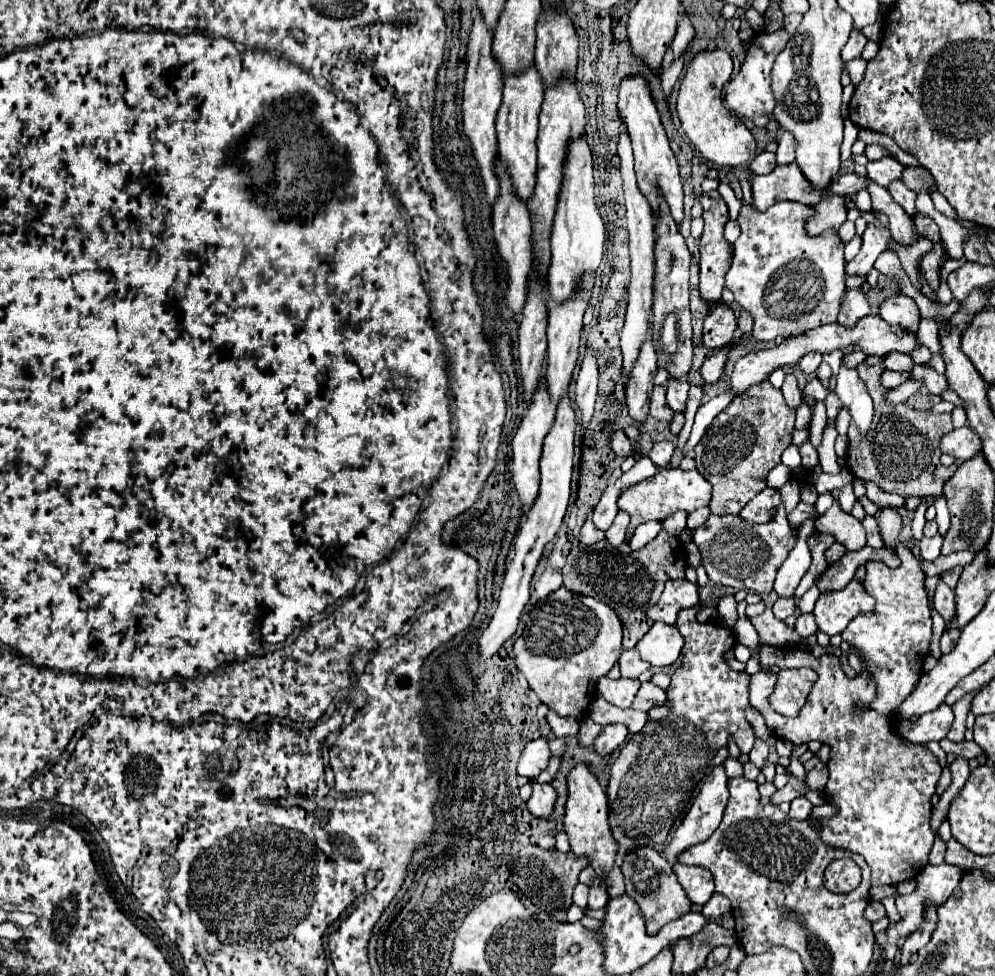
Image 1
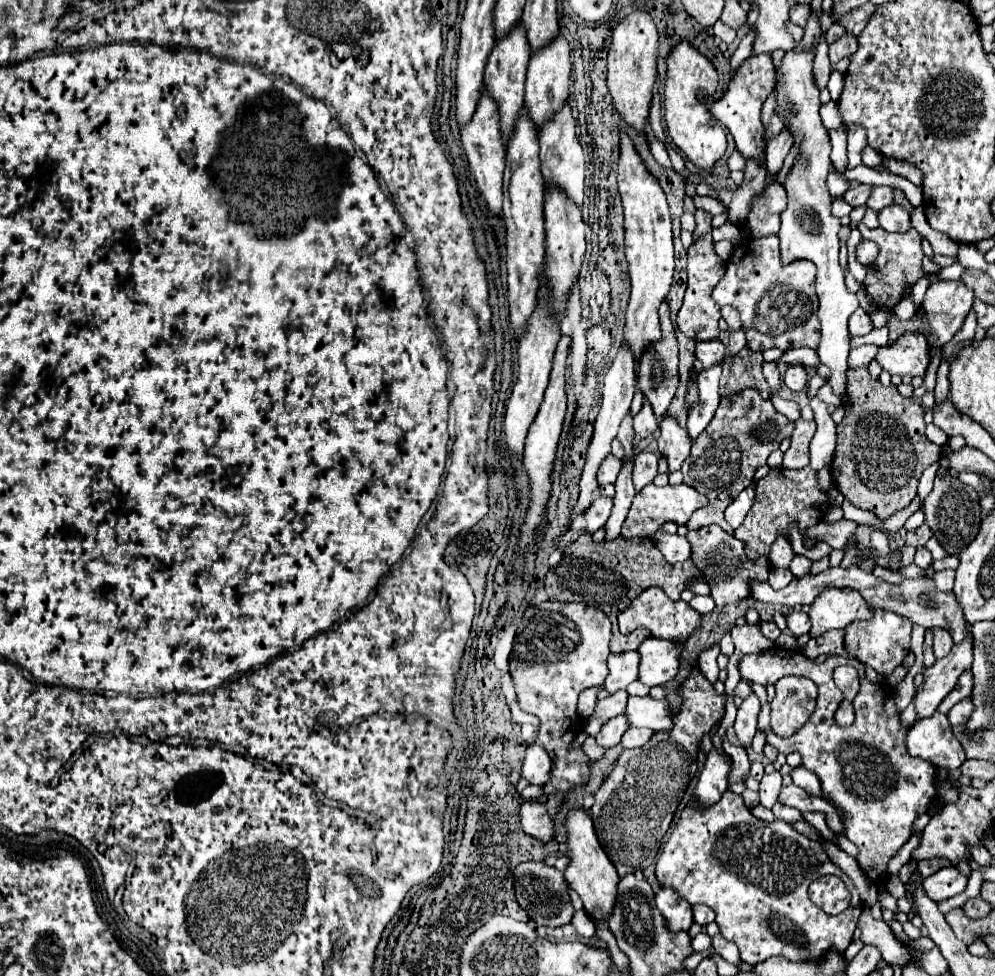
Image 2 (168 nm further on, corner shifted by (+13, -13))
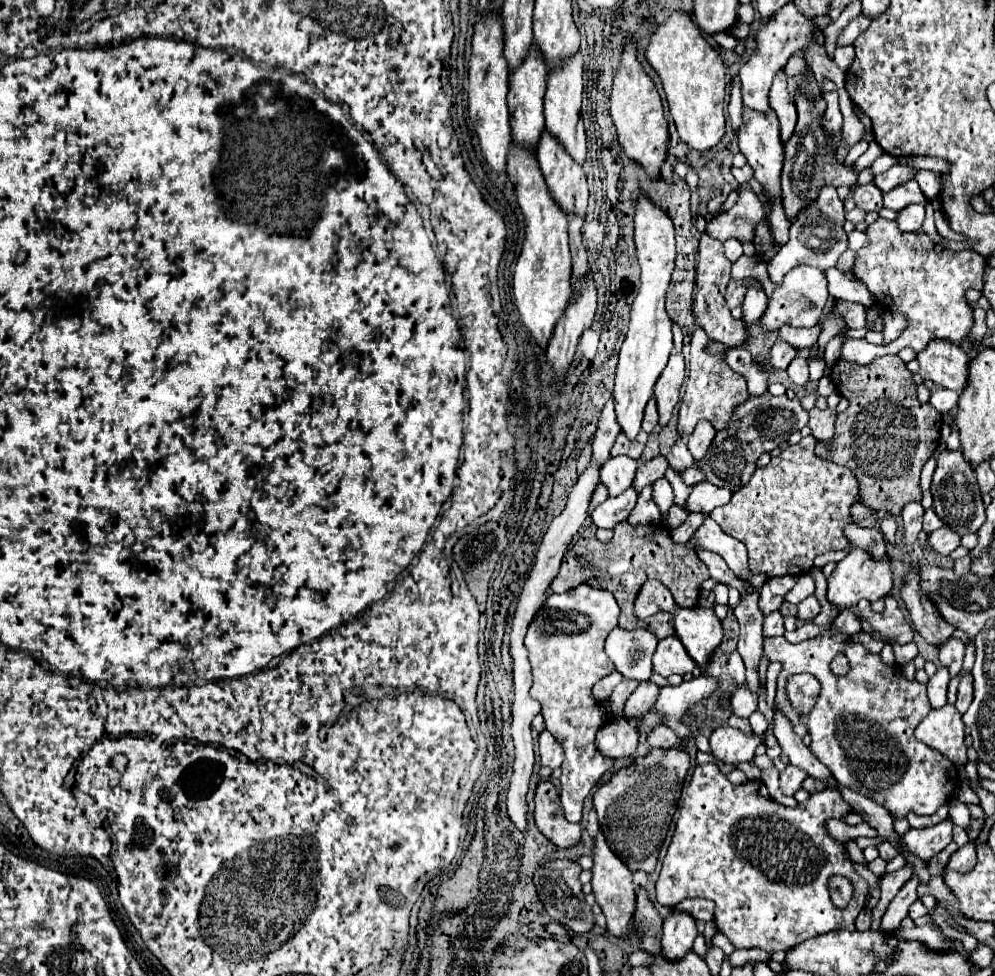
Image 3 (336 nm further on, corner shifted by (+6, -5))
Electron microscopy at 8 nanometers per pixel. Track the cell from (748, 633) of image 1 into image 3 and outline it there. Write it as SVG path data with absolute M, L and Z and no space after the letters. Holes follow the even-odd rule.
M823 631L821 635L807 639L803 643L789 643L785 637L769 637L765 639L765 657L769 663L781 663L783 669L777 677L777 697L775 703L781 708L790 722L795 726L800 723L807 725L807 731L811 735L811 753L829 767L829 771L835 775L835 779L869 797L875 799L875 803L887 807L887 811L893 815L893 819L905 819L909 813L915 815L931 815L935 813L947 799L951 799L953 789L959 781L957 767L939 751L929 749L927 745L919 743L913 735L913 729L919 725L919 721L931 711L925 685L917 681L907 681L905 675L891 665L881 663L879 655L869 653L863 645L849 645L847 635L841 635L837 631ZM843 651L849 659L849 673L843 677L837 677L831 671L833 657ZM793 673L813 673L821 681L821 695L817 699L817 705L813 707L811 715L799 715L790 707L785 699L785 681Z

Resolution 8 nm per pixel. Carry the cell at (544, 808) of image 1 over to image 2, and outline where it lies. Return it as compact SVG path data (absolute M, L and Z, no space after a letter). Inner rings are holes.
M524 801L522 809L520 809L520 819L522 819L522 829L526 835L530 835L542 843L548 843L556 837L552 817L548 815L544 803Z

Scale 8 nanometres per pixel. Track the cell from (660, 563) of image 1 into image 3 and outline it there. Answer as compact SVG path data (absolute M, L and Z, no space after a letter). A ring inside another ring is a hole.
M627 521L619 523L619 527L615 527L615 535L609 543L601 543L595 535L597 527L591 523L583 535L577 539L577 543L565 553L561 569L557 579L551 583L553 593L565 593L581 583L589 583L595 589L607 589L615 595L619 607L621 607L621 615L619 615L619 627L627 629L627 631L635 631L635 629L647 629L651 631L657 639L665 639L669 635L675 635L673 629L673 621L671 615L667 613L657 613L651 619L639 621L633 617L633 601L641 589L641 585L647 579L657 579L663 585L669 587L669 591L673 593L675 601L681 607L695 607L699 593L701 593L701 583L705 579L709 579L709 571L707 567L703 567L703 561L699 559L699 555L695 555L695 549L691 545L677 545L667 529L663 525L643 525L643 527L631 527Z

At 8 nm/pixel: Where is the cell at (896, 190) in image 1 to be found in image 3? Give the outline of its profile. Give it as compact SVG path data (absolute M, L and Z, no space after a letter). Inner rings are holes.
M909 205L903 211L897 213L897 225L901 231L919 231L921 223L925 219L925 207L921 205Z

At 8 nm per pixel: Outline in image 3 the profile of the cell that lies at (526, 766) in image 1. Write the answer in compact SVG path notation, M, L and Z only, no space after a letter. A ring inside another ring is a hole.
M547 729L539 735L539 757L541 765L549 769L557 769L563 763L563 749Z

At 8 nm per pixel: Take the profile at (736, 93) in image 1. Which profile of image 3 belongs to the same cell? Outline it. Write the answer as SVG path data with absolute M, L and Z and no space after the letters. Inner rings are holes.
M743 107L741 121L743 125L739 127L739 133L737 133L739 149L747 157L747 163L753 167L755 179L765 185L765 191L769 197L781 195L779 175L783 167L783 143L779 139L779 121L775 111L767 109L767 115L759 115L759 111L747 111L747 107Z

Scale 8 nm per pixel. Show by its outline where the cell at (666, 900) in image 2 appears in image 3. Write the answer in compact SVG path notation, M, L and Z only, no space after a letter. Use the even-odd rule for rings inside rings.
M669 911L663 923L663 957L665 959L681 959L691 947L697 937L697 923L691 915L683 911Z

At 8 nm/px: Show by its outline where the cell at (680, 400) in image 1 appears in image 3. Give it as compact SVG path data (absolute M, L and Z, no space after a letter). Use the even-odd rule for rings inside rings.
M679 439L679 441L669 449L667 461L669 461L669 465L671 465L677 473L681 473L685 467L691 467L691 465L693 465L693 459L691 459L691 453L687 451L685 439Z

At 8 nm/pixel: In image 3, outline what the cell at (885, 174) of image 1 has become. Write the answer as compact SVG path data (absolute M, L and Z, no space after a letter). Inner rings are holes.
M907 181L907 183L883 193L883 199L885 199L885 207L893 209L893 211L901 211L903 207L907 207L911 203L919 203L919 205L929 203L929 199L919 189L917 181Z

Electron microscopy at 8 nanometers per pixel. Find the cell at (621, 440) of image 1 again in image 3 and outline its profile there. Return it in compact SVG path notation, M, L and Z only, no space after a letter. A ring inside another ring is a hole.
M625 455L611 457L603 467L601 467L601 483L609 489L609 495L619 495L627 487L631 487L633 477L637 471L637 461L629 459Z

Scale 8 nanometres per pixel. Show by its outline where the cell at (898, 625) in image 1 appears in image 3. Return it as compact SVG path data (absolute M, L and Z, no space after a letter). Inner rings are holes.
M889 593L885 597L885 611L877 613L871 609L869 601L859 601L859 619L865 619L871 625L871 635L883 643L911 643L913 641L913 627L907 621L903 609L899 607L897 599Z

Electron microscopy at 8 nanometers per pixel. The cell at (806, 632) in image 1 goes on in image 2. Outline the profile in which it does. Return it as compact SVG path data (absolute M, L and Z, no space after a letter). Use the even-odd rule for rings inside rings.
M800 609L800 611L792 611L792 613L788 613L786 619L788 619L788 629L790 629L790 633L792 633L794 637L800 637L800 635L808 633L810 627L812 627L808 613L802 611L802 609Z

